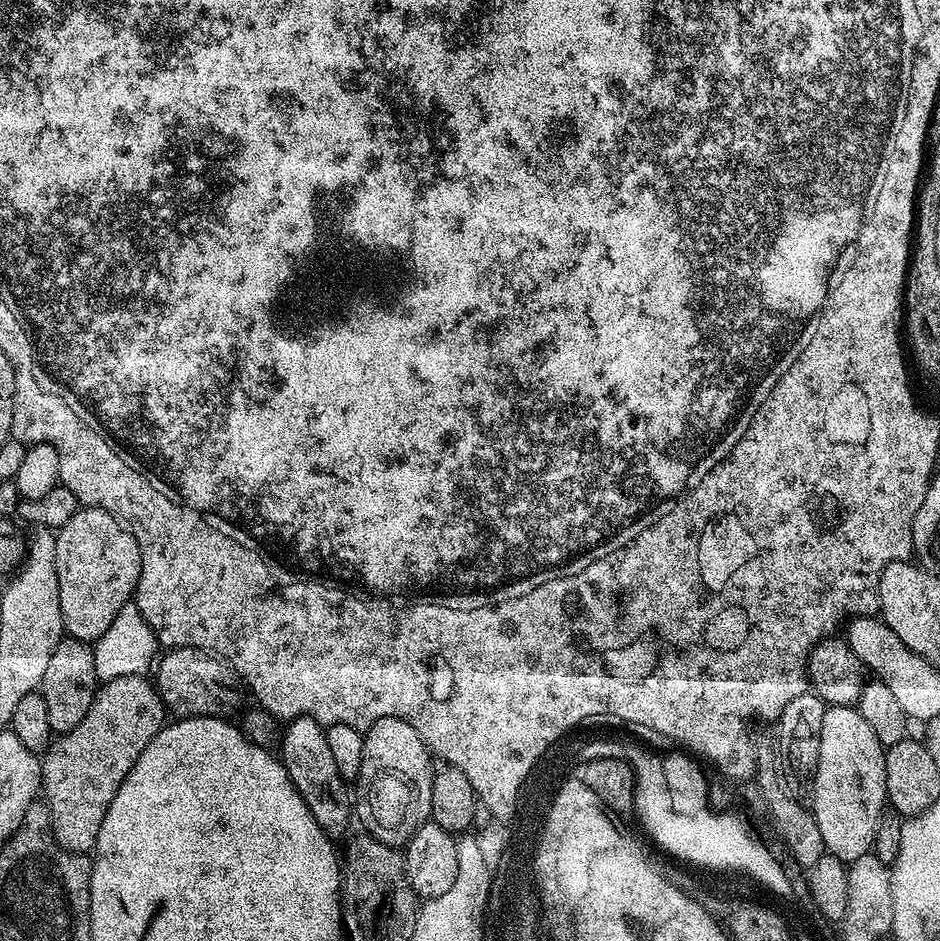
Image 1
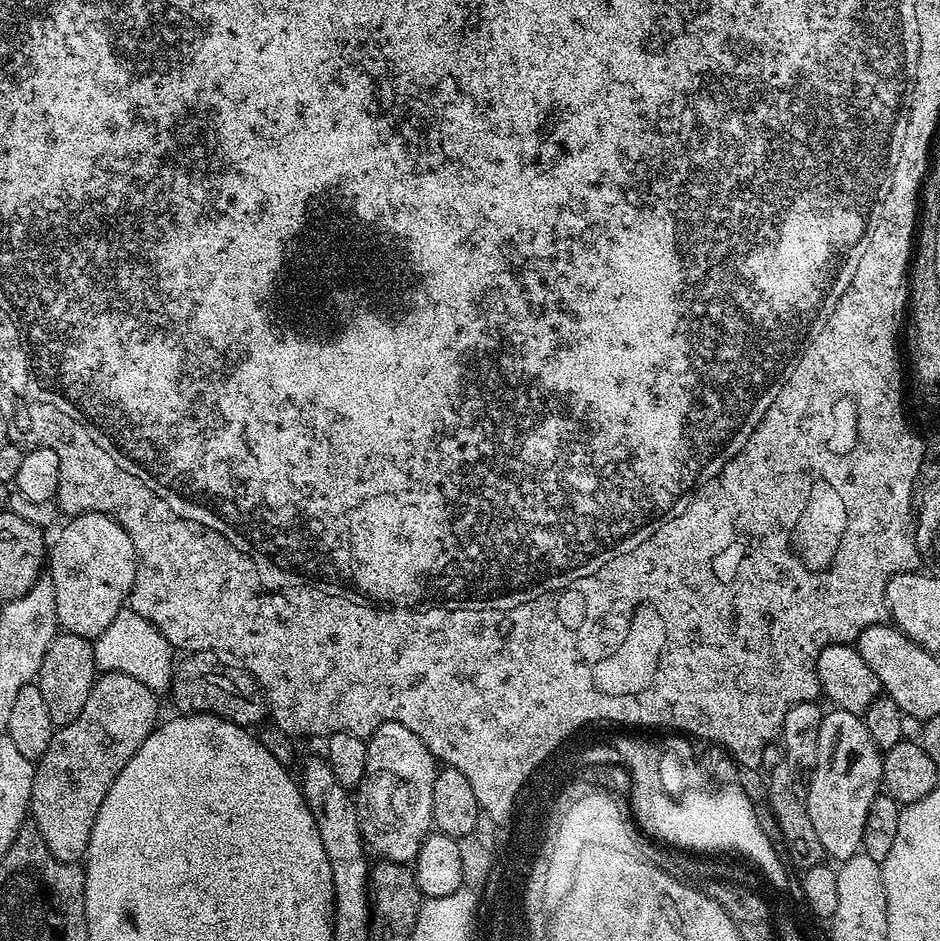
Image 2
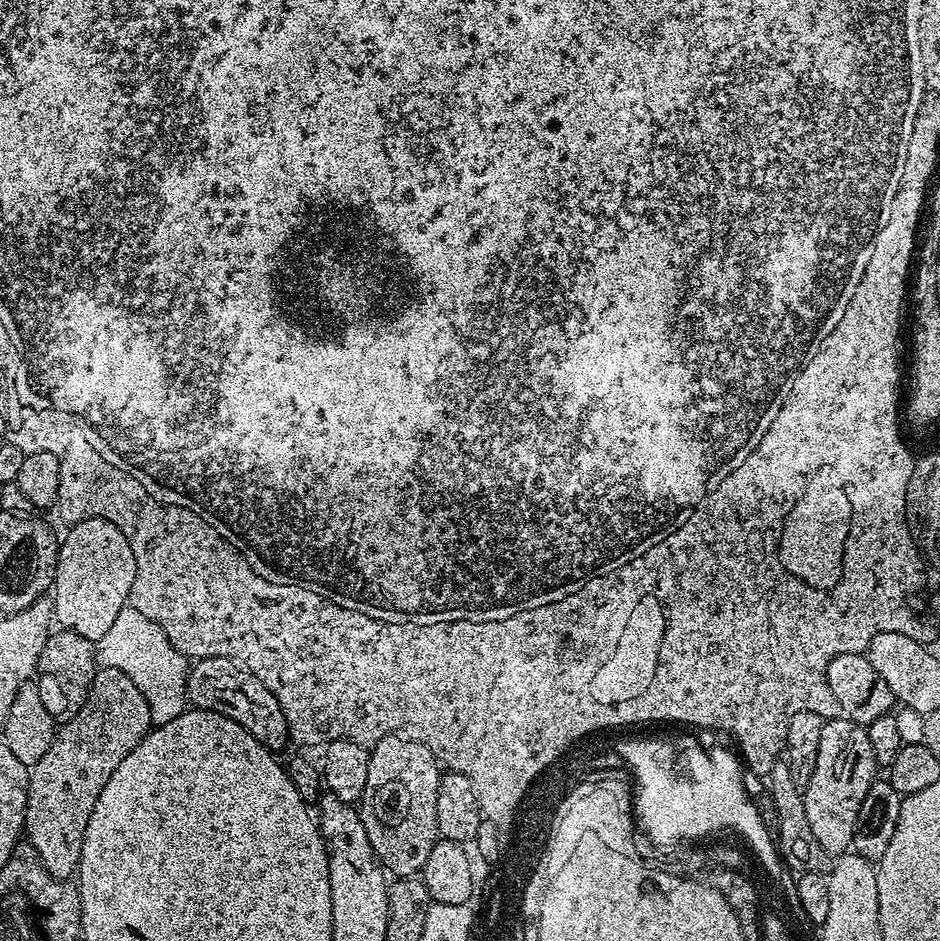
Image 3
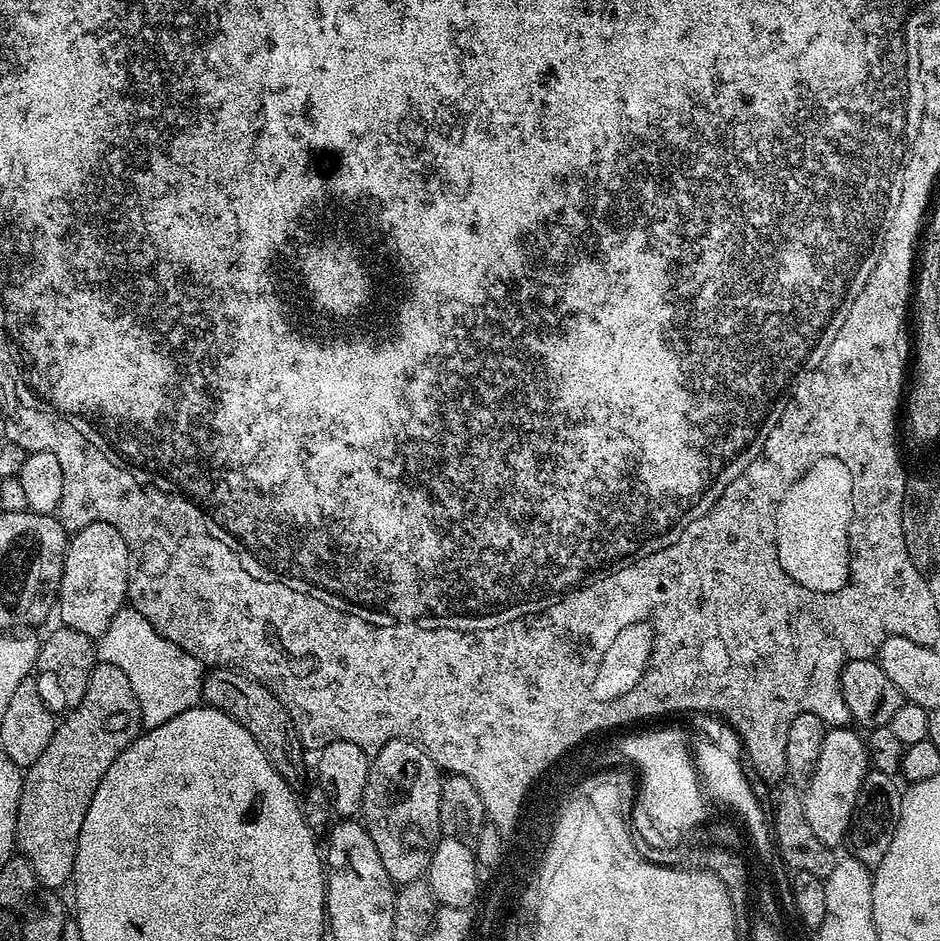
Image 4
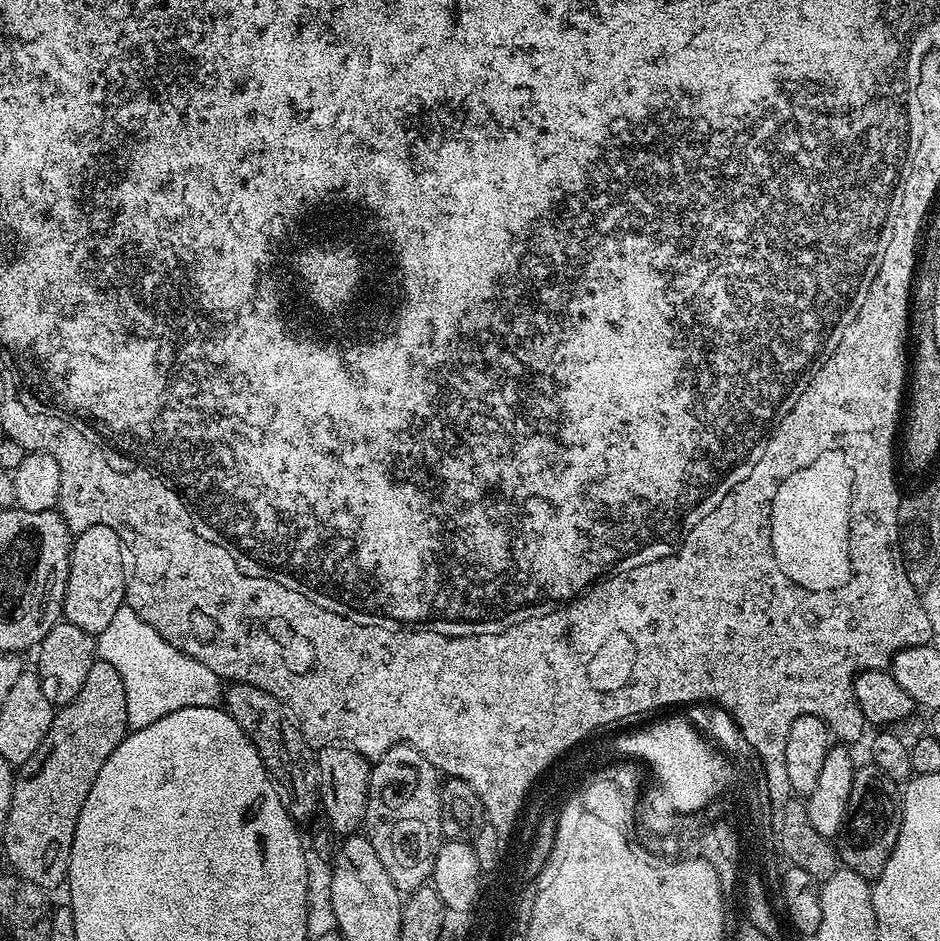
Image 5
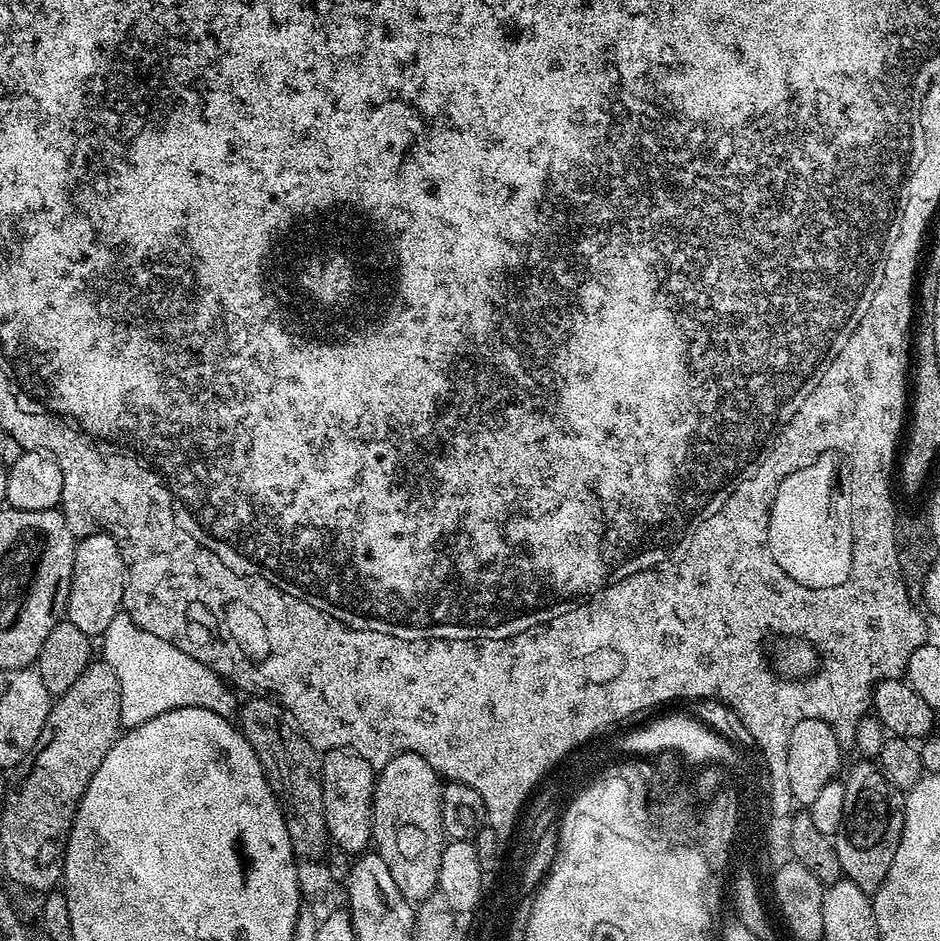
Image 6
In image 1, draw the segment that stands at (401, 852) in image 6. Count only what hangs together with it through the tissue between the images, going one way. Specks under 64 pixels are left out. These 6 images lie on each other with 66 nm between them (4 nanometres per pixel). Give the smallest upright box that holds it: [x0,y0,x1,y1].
[354,718,433,845]

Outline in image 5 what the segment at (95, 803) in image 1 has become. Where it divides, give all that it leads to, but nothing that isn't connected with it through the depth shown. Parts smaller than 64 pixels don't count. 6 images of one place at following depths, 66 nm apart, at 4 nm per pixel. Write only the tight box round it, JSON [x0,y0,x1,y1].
[2,659,129,890]

